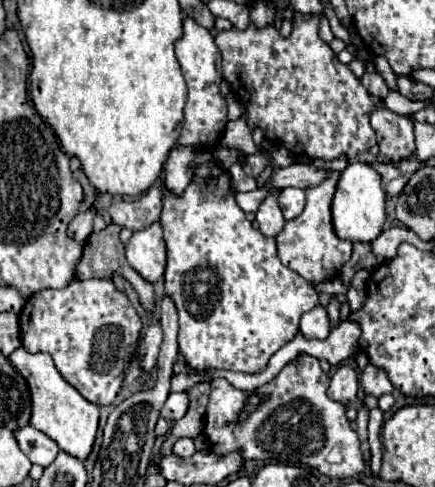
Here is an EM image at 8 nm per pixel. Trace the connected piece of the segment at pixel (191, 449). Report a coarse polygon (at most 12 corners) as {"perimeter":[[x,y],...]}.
{"perimeter":[[179,438],[173,454],[189,458],[195,454],[191,438]]}

